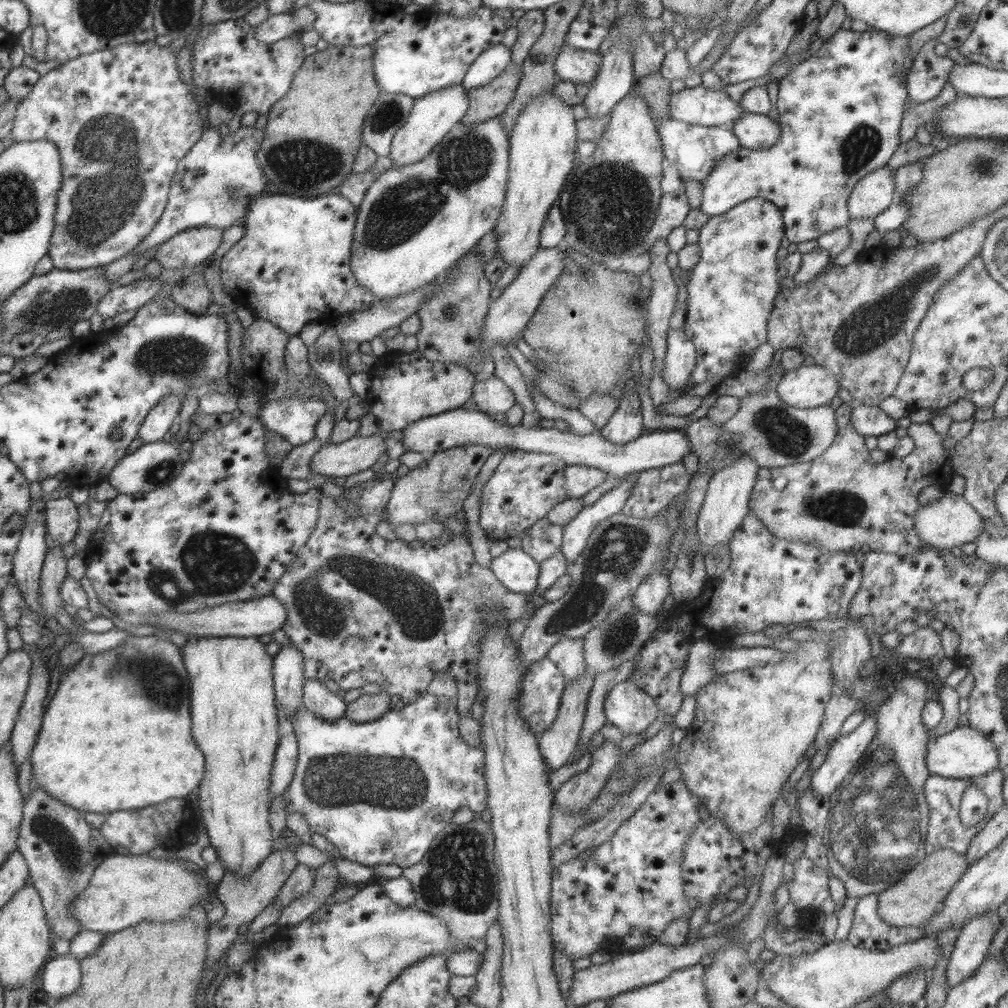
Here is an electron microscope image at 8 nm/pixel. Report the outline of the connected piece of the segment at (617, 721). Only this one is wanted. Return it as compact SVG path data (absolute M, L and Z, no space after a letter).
M627 679L606 692L602 709L607 722L616 726L623 735L643 733L649 725L656 723L656 719L661 715L655 701L639 687L628 683Z

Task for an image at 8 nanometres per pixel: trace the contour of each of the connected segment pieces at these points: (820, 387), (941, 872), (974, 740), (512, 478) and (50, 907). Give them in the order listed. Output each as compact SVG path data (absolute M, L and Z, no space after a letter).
M815 364L798 366L786 371L778 379L776 393L787 405L793 408L815 408L829 404L836 395L837 381L823 367Z
M943 848L925 855L916 865L887 888L876 893L878 917L896 927L926 926L929 919L939 912L943 897L950 891L955 881L969 868L963 854Z
M967 724L939 736L928 731L925 764L930 775L961 780L998 769L998 754L990 740Z
M507 450L501 457L489 480L483 485L479 501L479 528L486 533L486 538L492 541L506 541L513 536L521 536L523 530L535 524L547 514L555 504L566 499L564 487L564 470L568 464L555 455L540 452L525 452L522 450Z
M32 779L30 788L30 797L24 799L16 849L25 859L32 885L40 896L44 915L51 924L51 937L60 936L70 941L81 928L70 916L68 904L89 884L95 867L104 858L115 854L115 847L101 836L98 829L86 823L83 813L57 802Z

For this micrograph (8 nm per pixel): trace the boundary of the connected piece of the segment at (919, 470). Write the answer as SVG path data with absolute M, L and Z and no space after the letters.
M841 403L834 409L834 415L837 434L818 457L779 468L757 469L749 495L749 510L773 536L789 542L811 540L811 545L815 545L819 551L847 551L855 544L866 544L871 551L909 556L915 554L915 551L931 548L919 541L913 529L915 511L919 506L917 493L931 484L946 488L954 474L954 450L947 451L941 445L941 434L935 432L929 422L911 423L907 432L913 439L913 450L906 457L888 457L881 463L873 464L869 458L869 450L863 444L864 436L853 431L849 424L849 408Z

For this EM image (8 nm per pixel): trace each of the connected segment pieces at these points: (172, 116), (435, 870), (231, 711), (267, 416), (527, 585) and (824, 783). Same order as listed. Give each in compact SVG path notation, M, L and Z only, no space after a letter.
M149 41L139 44L118 44L114 48L105 48L104 50L77 56L77 58L67 60L67 63L53 68L47 74L43 74L31 86L27 96L20 100L18 108L15 110L15 117L13 117L11 138L17 142L47 139L56 146L60 156L60 167L62 168L61 186L59 186L59 192L57 198L55 198L53 228L46 254L52 260L52 265L55 268L83 270L93 267L105 267L113 260L132 252L155 226L159 216L162 215L177 163L187 154L187 151L195 144L195 141L199 140L203 126L193 92L195 88L192 85L182 84L179 79L176 66L178 52L179 50L170 50L169 46L158 46L154 41Z
M472 819L465 824L447 824L431 840L425 854L415 864L403 867L400 875L412 886L414 905L420 911L439 917L447 925L452 939L456 940L452 952L467 949L467 943L484 936L485 931L498 918L499 879L494 863L494 836L489 822Z
M190 636L186 639L186 645L181 649L183 666L189 676L190 682L190 706L191 706L191 736L195 740L197 748L204 756L205 772L197 787L199 816L195 817L198 824L203 824L209 846L214 848L216 859L224 862L224 868L230 870L234 876L245 878L249 876L259 865L260 862L272 851L274 843L273 833L269 825L269 808L272 800L269 792L269 783L271 780L271 769L273 766L275 749L280 737L282 724L278 718L277 702L274 698L273 682L273 660L265 654L265 645L259 643L257 637L227 637L227 636Z
M292 394L263 403L257 417L262 420L264 428L279 433L294 447L313 440L317 421L324 412L325 403L320 400Z
M508 548L497 558L492 558L489 570L508 592L517 594L535 592L539 578L539 563L519 548Z
M874 713L847 735L839 735L826 752L819 768L810 776L810 791L814 796L827 796L850 774L867 743L873 738L876 726Z

